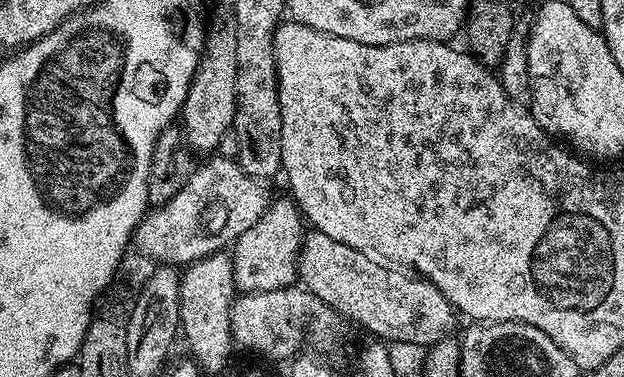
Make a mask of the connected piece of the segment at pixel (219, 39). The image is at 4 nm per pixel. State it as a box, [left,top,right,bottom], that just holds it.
[181,27,238,153]

